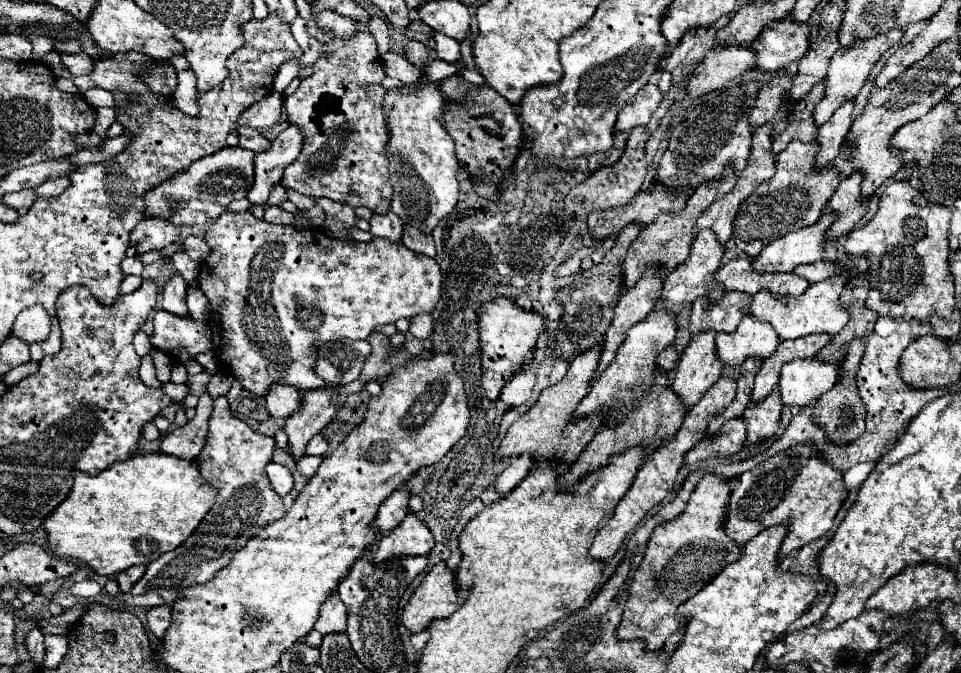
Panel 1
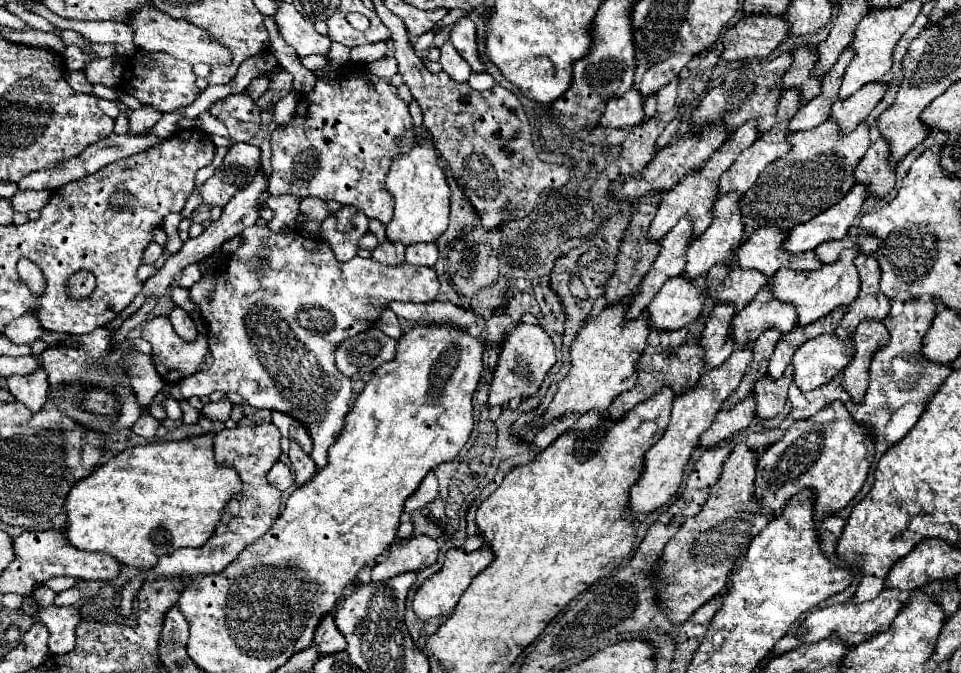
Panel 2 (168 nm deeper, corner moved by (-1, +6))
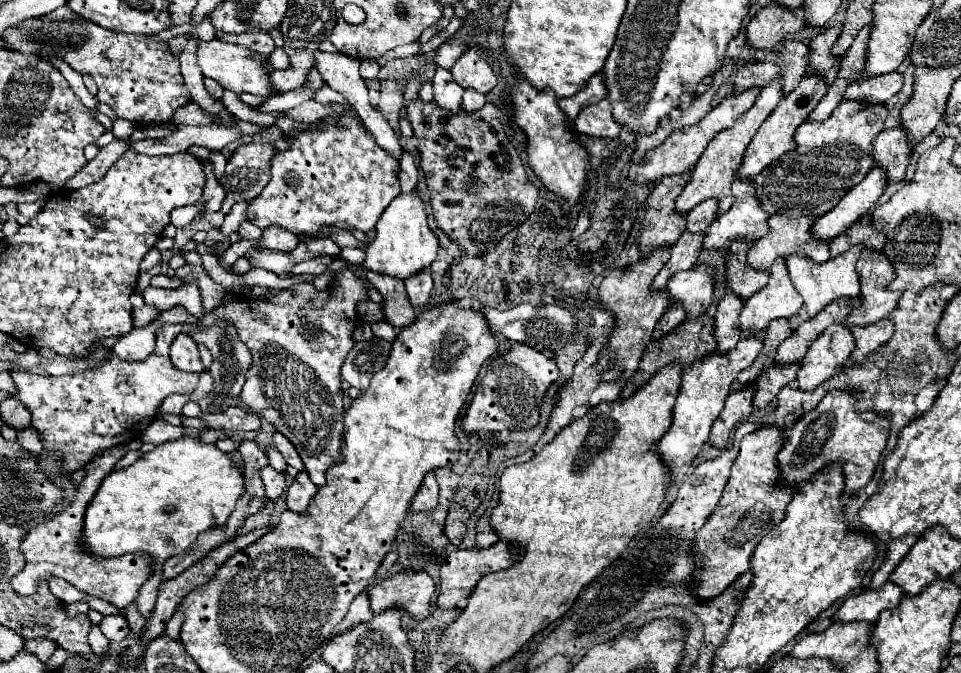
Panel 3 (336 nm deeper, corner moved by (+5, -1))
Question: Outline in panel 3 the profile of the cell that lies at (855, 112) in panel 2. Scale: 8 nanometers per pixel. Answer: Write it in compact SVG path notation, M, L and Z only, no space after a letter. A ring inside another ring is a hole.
M892 72L888 76L876 76L876 80L852 82L844 94L844 100L860 100L866 106L886 104L902 88L902 74Z

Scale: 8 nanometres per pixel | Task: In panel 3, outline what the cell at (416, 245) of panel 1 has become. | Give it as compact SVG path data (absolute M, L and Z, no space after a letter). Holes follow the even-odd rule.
M422 268L416 274L406 278L406 292L408 298L414 306L422 306L428 302L432 290L432 276L430 276L430 268Z

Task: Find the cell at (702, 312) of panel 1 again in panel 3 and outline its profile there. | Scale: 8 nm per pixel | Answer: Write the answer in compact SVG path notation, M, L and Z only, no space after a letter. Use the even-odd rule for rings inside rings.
M736 240L728 246L726 252L726 286L742 300L748 300L768 282L768 272L756 272L754 268L748 268L748 264L744 264L746 250L748 244Z

